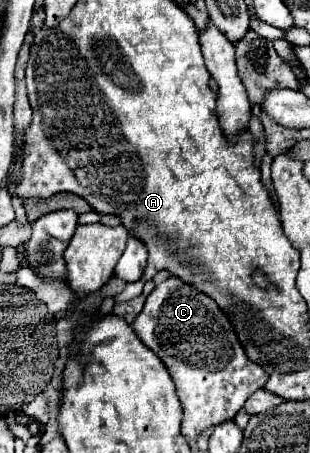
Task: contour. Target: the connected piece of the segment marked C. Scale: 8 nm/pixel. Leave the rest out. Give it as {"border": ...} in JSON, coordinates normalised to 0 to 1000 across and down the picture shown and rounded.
{"border":[[[545,611],[494,638],[494,647],[468,664],[461,687],[429,709],[429,731],[532,801],[565,845],[571,876],[590,894],[584,956],[597,965],[642,965],[648,947],[752,925],[765,907],[790,894],[790,885],[861,845],[861,823],[797,792],[732,695],[694,673],[694,664],[681,664],[655,647],[635,647],[629,638],[616,638],[616,629],[590,625],[584,616]]]}

